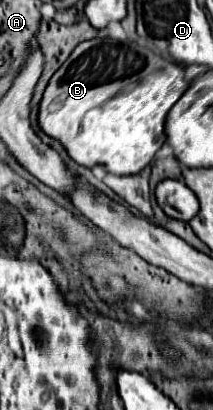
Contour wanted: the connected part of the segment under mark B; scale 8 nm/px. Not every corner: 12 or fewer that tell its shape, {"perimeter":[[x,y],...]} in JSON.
{"perimeter":[[133,41],[79,43],[39,125],[75,163],[137,175],[189,81]]}

